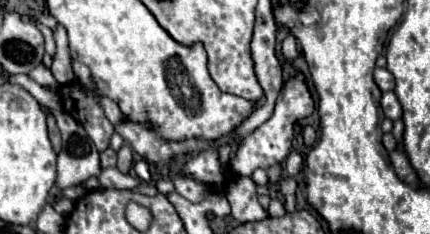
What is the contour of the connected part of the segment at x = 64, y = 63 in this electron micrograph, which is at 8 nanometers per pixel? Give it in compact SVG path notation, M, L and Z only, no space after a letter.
M58 26L58 30L54 32L54 40L56 40L56 54L52 56L50 72L58 84L68 84L74 80L74 72L72 72L72 58L68 52L66 30L62 26Z

